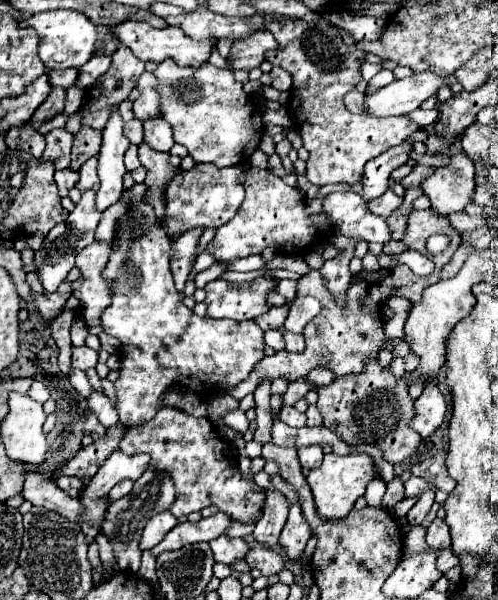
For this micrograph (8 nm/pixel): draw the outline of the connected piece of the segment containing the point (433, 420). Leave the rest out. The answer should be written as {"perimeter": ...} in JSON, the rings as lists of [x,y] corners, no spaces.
{"perimeter":[[[438,377],[426,383],[422,395],[414,403],[414,409],[416,409],[416,417],[410,421],[410,427],[416,429],[422,437],[432,435],[442,425],[448,405]]]}

